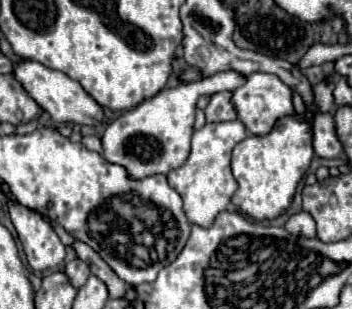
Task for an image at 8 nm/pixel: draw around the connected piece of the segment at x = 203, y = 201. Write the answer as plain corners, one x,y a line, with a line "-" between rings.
239,120
205,124
201,130
195,130
193,142
191,142
191,154
185,160
185,164
167,174
169,186
177,190
177,194
183,198
183,212
191,224
197,224
203,228
213,226
215,218
231,202
231,196
237,190
237,182
229,168
231,150
245,136
247,136
247,130

